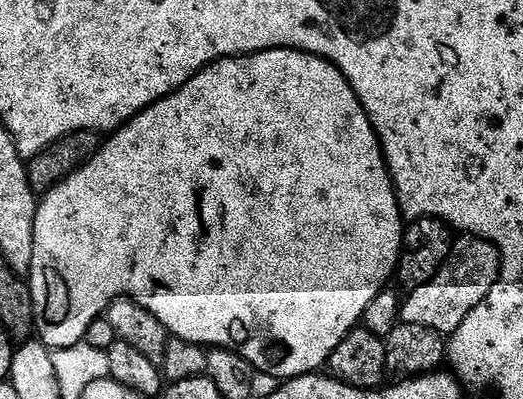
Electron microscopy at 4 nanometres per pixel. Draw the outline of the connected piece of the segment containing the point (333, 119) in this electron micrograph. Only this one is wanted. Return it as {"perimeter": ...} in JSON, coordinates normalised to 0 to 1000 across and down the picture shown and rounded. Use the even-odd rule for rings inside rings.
{"perimeter":[[[499,125],[493,135],[465,135],[459,145],[424,145],[419,155],[403,155],[400,165],[373,180],[367,201],[352,208],[335,236],[298,251],[283,271],[270,276],[260,293],[228,316],[205,346],[210,348],[205,356],[201,348],[189,363],[187,378],[159,416],[140,426],[119,456],[109,456],[90,486],[78,489],[73,511],[69,551],[65,554],[65,619],[61,622],[61,672],[54,689],[54,714],[61,742],[65,822],[71,845],[98,880],[115,872],[138,872],[147,857],[159,855],[170,815],[185,797],[201,789],[212,757],[237,744],[250,747],[260,762],[268,762],[277,777],[291,782],[291,792],[298,792],[298,802],[306,802],[306,812],[314,812],[319,837],[335,847],[359,852],[388,872],[423,872],[451,882],[459,892],[467,892],[467,902],[484,912],[488,930],[512,935],[533,952],[572,947],[576,937],[614,930],[629,910],[642,867],[665,842],[671,825],[690,810],[704,762],[711,762],[711,752],[719,752],[719,742],[744,709],[738,704],[744,697],[748,704],[755,694],[761,644],[769,639],[769,581],[772,574],[769,526],[761,516],[761,484],[753,479],[753,456],[746,449],[746,424],[740,421],[738,396],[730,386],[730,363],[673,221],[673,211],[665,211],[662,193],[627,150],[606,145],[602,135],[583,135],[577,125]]]}

